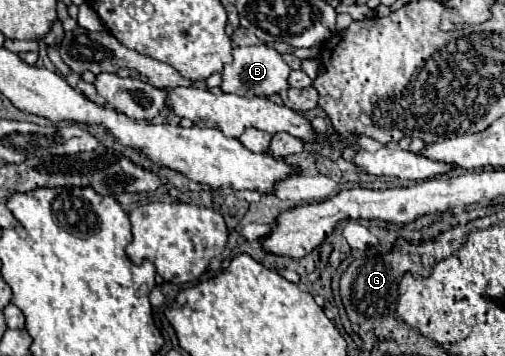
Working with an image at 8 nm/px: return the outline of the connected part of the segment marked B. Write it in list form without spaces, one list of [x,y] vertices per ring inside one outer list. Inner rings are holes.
[[[259,42],[255,46],[233,46],[233,62],[225,64],[223,72],[221,72],[221,90],[225,94],[237,94],[237,96],[257,96],[257,98],[271,98],[273,94],[279,94],[283,90],[289,88],[287,76],[291,74],[291,68],[287,66],[287,62],[283,60],[283,56]]]

